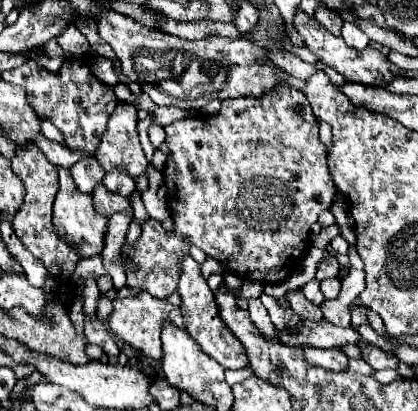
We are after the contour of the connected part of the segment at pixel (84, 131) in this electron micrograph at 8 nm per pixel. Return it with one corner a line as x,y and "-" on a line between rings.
33,62
27,66
21,66
19,72
25,72
23,86
29,92
29,104
39,116
45,116
51,124
55,124
71,150
83,150
83,152
95,152
103,132
107,130
107,120
113,114
117,106
117,96
111,86
101,82
99,78
91,76
87,82
69,82
63,84
55,72
49,72

